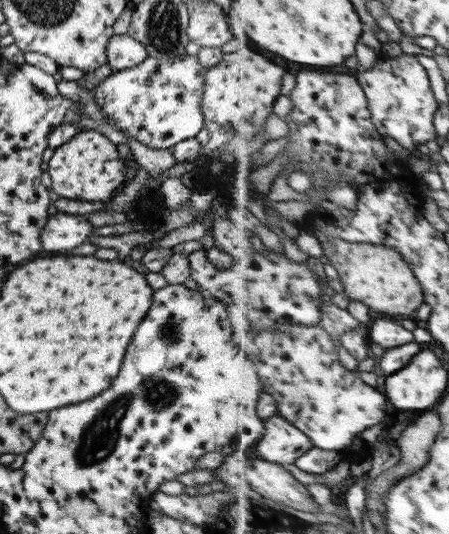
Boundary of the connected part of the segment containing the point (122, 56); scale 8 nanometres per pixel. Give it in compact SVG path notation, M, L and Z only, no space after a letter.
M126 34L109 37L106 44L106 64L111 71L135 67L147 57L146 50L136 40Z

